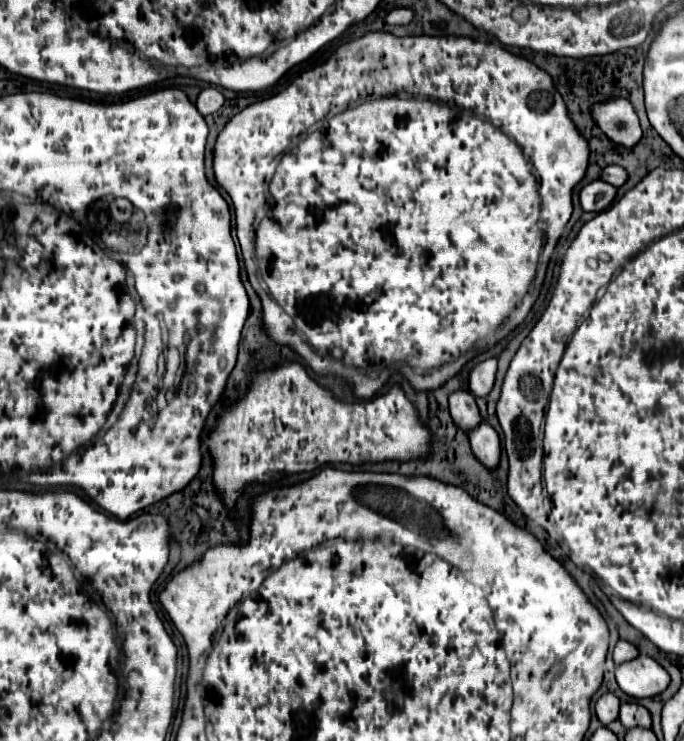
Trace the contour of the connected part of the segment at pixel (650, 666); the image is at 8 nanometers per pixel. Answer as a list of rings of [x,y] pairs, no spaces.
[[[636,656],[616,666],[616,682],[620,690],[632,698],[650,698],[666,690],[668,672],[650,656]]]

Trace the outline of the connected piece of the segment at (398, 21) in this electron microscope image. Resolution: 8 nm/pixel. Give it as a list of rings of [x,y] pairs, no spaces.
[[[396,8],[392,10],[388,16],[386,16],[386,24],[392,24],[392,26],[404,26],[412,20],[414,12],[408,10],[408,8]]]

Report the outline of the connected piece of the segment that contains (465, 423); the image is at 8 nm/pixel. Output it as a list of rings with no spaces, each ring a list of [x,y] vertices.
[[[456,390],[448,396],[450,402],[450,414],[452,420],[458,428],[462,428],[464,432],[468,432],[470,428],[474,428],[476,424],[480,424],[480,412],[478,406],[474,402],[474,396],[468,390]]]

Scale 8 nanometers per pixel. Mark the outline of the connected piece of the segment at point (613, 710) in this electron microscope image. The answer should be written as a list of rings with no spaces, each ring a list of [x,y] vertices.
[[[610,692],[602,694],[596,700],[596,716],[598,716],[598,720],[602,724],[610,724],[612,720],[616,720],[618,718],[618,710],[620,710],[620,700]]]

